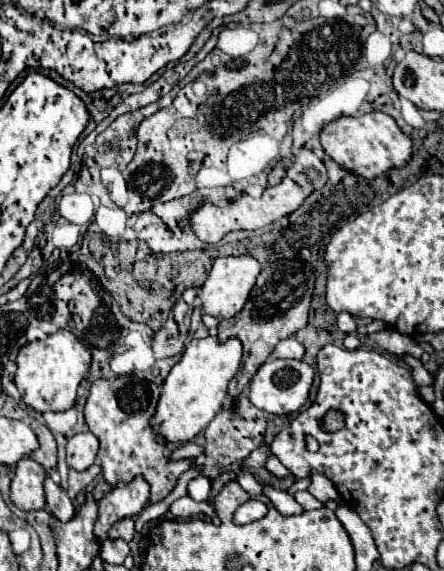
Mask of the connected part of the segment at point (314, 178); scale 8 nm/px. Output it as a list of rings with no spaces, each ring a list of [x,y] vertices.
[[[301,148],[293,166],[287,170],[287,176],[301,188],[319,190],[327,182],[327,168],[311,150]]]

